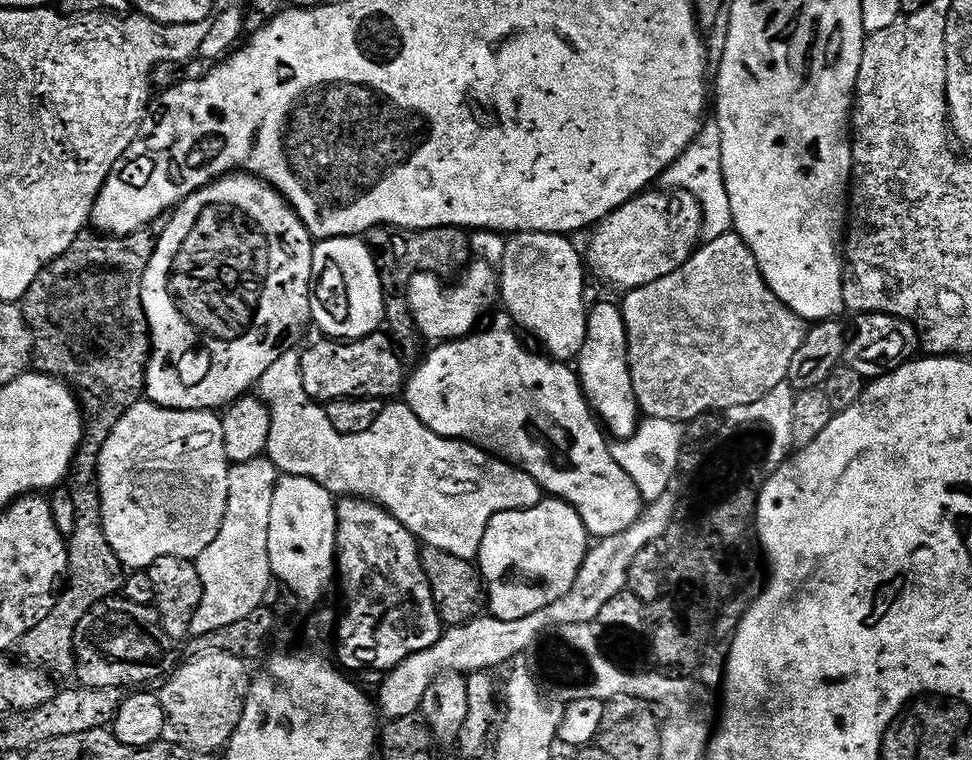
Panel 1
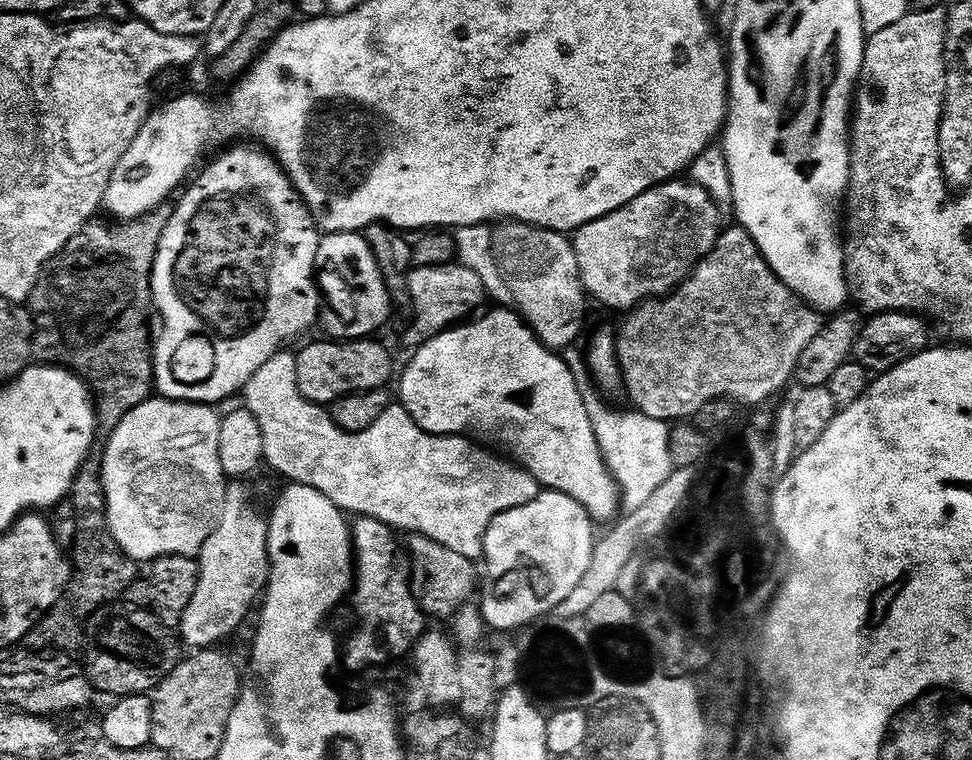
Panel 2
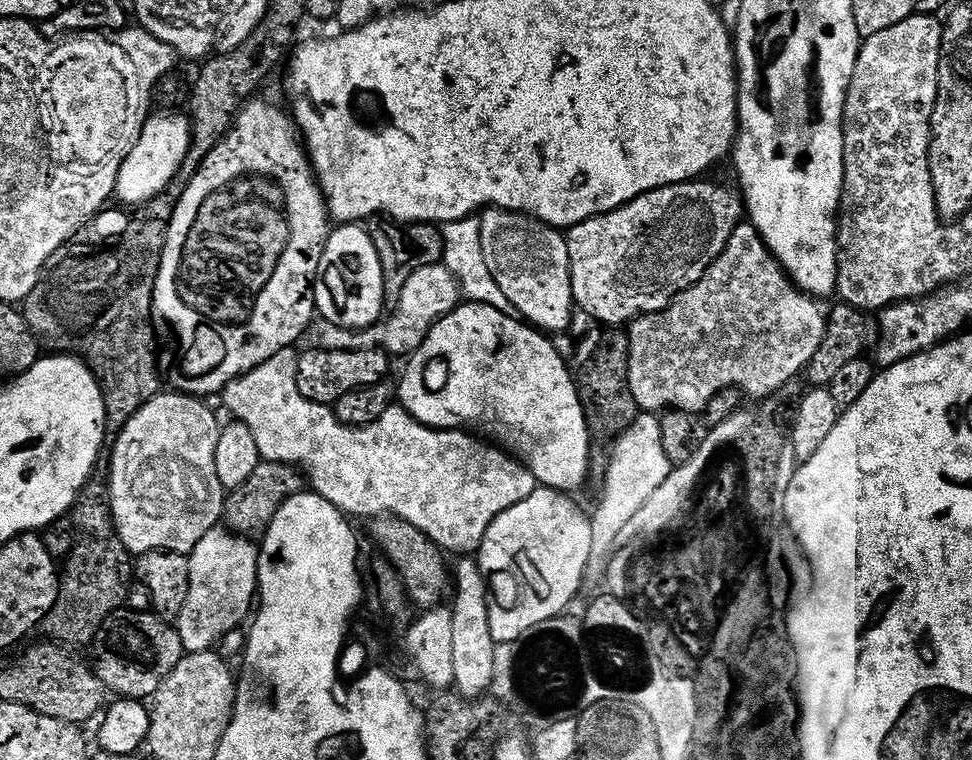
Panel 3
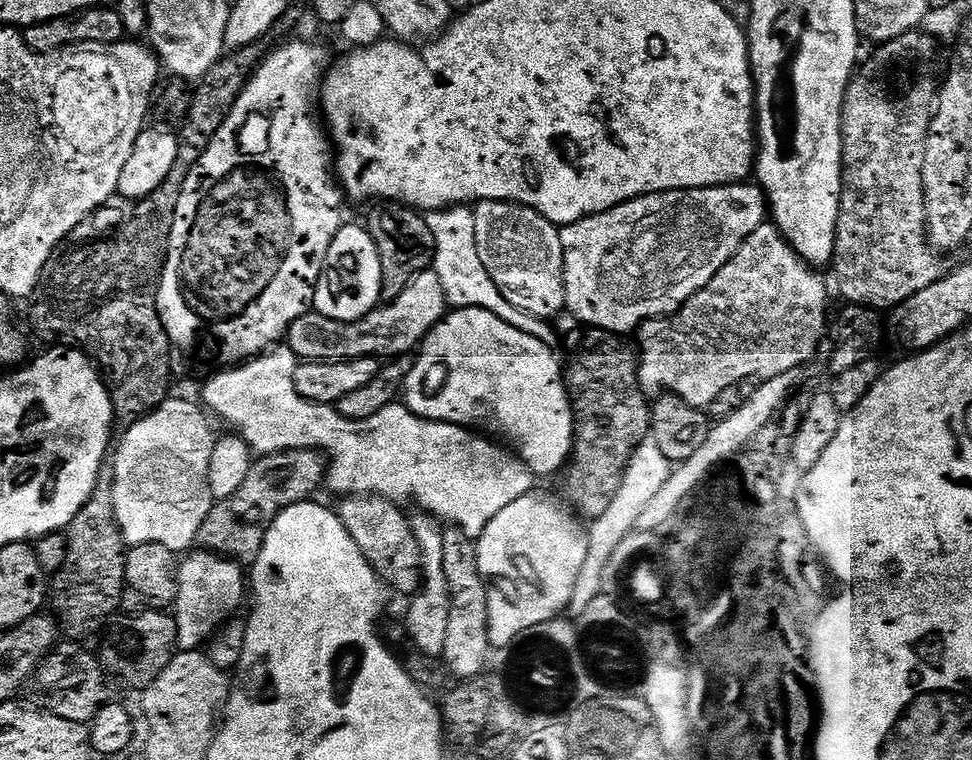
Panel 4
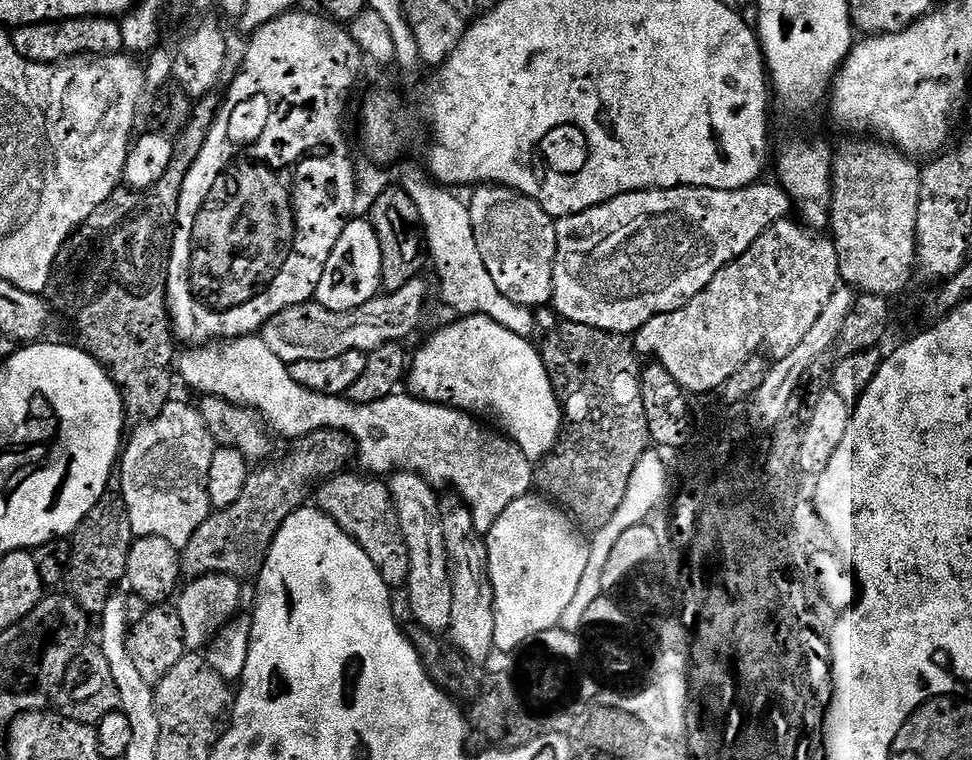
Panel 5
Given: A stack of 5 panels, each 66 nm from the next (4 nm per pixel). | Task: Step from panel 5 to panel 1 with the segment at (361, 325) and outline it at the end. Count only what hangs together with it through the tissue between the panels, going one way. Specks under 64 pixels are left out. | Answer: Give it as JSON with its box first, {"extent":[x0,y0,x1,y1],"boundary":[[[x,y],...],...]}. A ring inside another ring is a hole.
{"extent":[406,262,500,342],"boundary":[[[485,262],[476,263],[463,273],[464,284],[443,284],[440,281],[443,279],[439,275],[427,272],[415,275],[414,278],[408,280],[406,291],[412,295],[410,311],[425,341],[447,342],[462,340],[465,336],[473,335],[478,328],[476,323],[491,310],[492,303],[500,300],[500,285],[493,265]],[[439,316],[440,325],[436,325],[436,319]]]}

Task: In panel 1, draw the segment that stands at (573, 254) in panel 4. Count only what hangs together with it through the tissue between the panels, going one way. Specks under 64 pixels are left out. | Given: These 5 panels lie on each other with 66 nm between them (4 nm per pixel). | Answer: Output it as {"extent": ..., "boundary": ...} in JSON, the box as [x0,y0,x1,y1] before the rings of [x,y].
{"extent":[586,190,704,288],"boundary":[[[648,190],[628,200],[595,225],[591,233],[592,245],[588,248],[588,256],[586,252],[587,263],[591,271],[593,268],[616,288],[642,288],[674,274],[702,243],[704,211],[698,198],[679,190],[656,191]]]}

